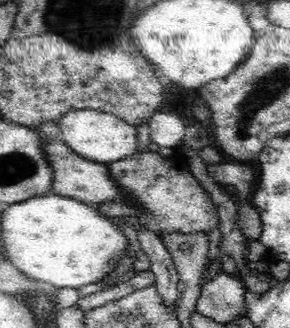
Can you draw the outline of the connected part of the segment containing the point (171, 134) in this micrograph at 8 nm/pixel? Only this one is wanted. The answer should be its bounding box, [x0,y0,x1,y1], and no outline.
[150,112,185,147]

